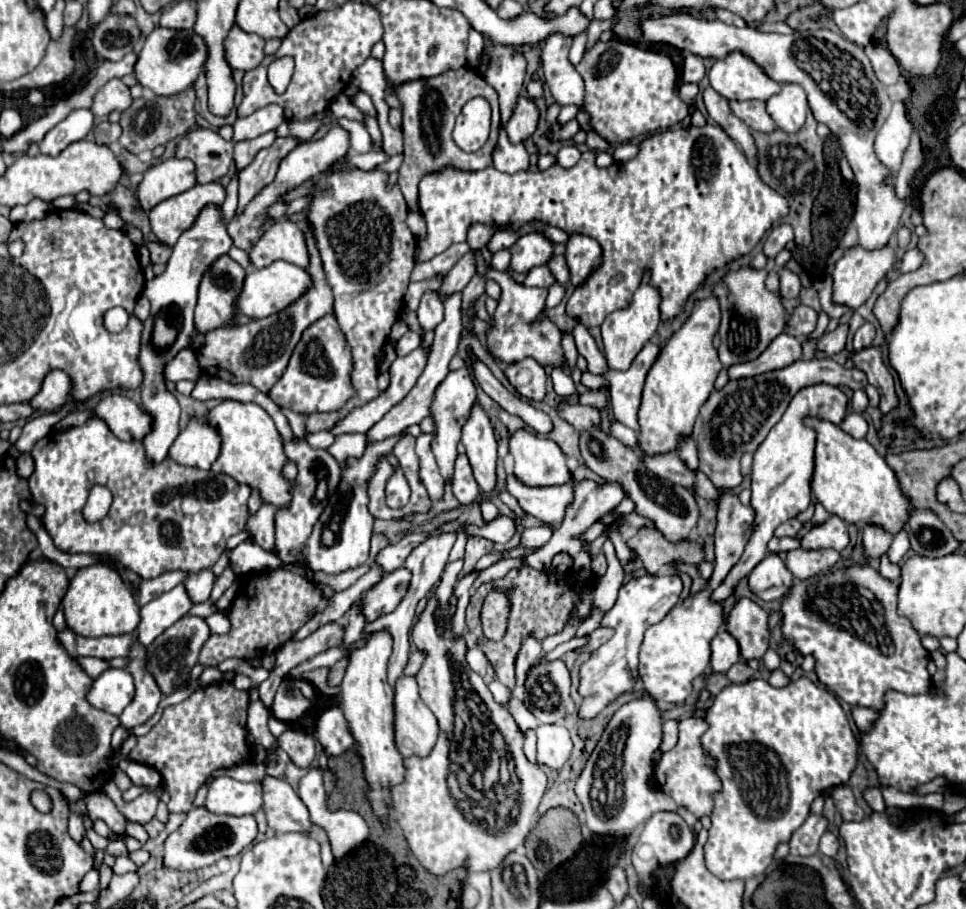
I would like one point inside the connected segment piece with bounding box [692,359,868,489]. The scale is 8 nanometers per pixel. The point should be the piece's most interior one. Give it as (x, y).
(736, 420)

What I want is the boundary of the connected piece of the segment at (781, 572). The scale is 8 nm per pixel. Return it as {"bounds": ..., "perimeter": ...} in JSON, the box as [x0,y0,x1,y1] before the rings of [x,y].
{"bounds":[748,553,794,601],"perimeter":[[[770,553],[766,559],[762,559],[748,575],[748,585],[752,593],[762,601],[782,599],[784,591],[788,591],[792,583],[794,575],[786,569],[784,561],[776,553]]]}

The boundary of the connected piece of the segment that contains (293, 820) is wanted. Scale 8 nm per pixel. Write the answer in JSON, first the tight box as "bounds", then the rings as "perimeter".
{"bounds":[262,775,312,833],"perimeter":[[[266,775],[262,779],[262,793],[264,793],[262,809],[266,813],[266,821],[276,833],[290,831],[308,833],[312,825],[308,809],[304,807],[298,793],[284,779]]]}

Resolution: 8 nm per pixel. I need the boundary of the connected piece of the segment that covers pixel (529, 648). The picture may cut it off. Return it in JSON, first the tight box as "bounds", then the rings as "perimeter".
{"bounds":[516,637,542,687],"perimeter":[[[528,637],[524,639],[522,643],[522,649],[520,649],[520,655],[518,655],[518,661],[516,661],[516,679],[518,679],[518,685],[522,687],[526,677],[528,677],[528,671],[540,663],[542,659],[542,647],[540,647],[540,641]]]}

